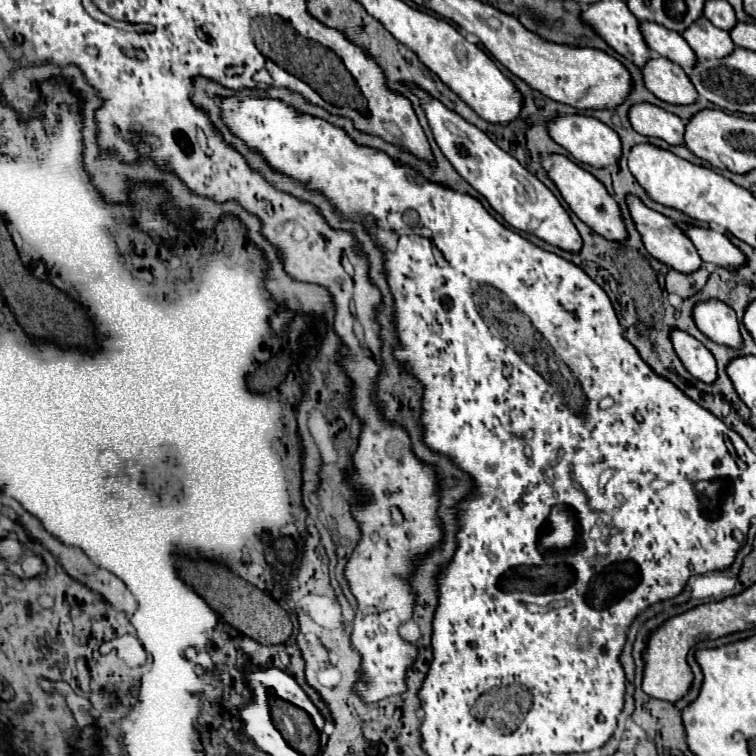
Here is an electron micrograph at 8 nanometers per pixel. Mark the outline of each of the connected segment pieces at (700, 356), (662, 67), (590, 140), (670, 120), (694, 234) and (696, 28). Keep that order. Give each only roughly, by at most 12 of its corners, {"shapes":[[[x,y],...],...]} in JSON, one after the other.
{"shapes":[[[670,331],[684,367],[700,381],[716,379],[712,353],[692,335]],[[664,57],[642,67],[644,85],[662,101],[698,99],[682,67]],[[558,113],[548,133],[576,161],[614,165],[616,131],[590,115]],[[656,105],[628,111],[632,129],[646,137],[682,143],[684,121]],[[678,227],[704,263],[744,265],[742,251],[722,231]],[[706,17],[682,31],[698,59],[730,55],[728,31]]]}

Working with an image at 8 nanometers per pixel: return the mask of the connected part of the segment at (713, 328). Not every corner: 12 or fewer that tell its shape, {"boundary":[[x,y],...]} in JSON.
{"boundary":[[718,299],[692,307],[712,341],[742,347],[736,313]]}

